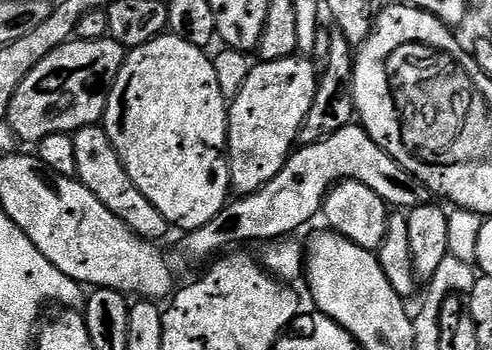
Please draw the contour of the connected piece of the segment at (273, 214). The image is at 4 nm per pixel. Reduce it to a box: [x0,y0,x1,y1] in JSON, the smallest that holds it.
[183,124,434,258]

